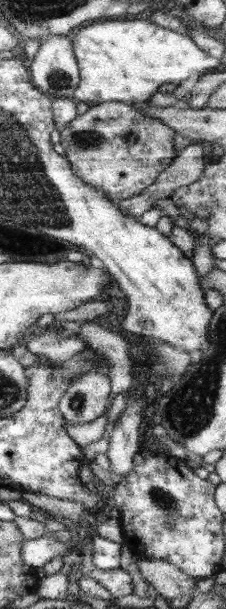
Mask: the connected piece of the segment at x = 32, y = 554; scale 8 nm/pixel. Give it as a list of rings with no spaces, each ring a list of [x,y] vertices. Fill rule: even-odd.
[[[46,533],[35,540],[24,540],[23,558],[27,566],[38,569],[46,566],[52,560],[64,558],[70,550],[64,542],[58,542],[54,537],[47,538]]]

